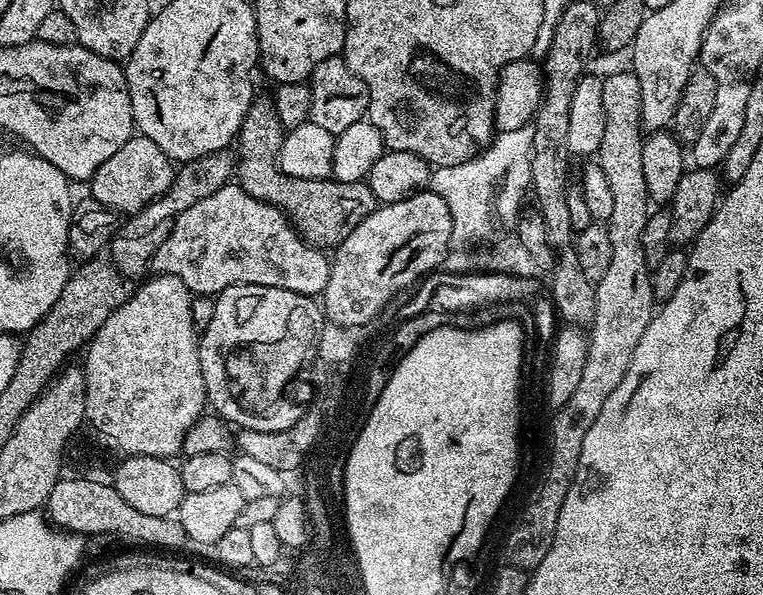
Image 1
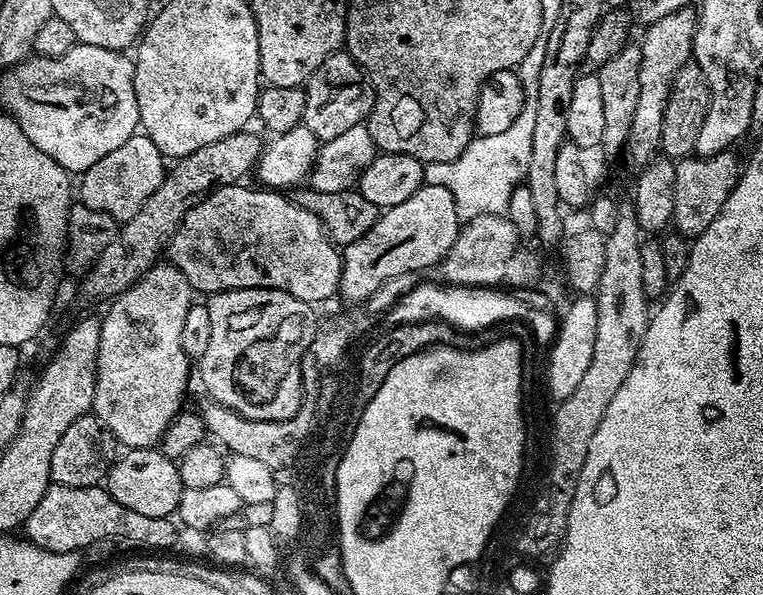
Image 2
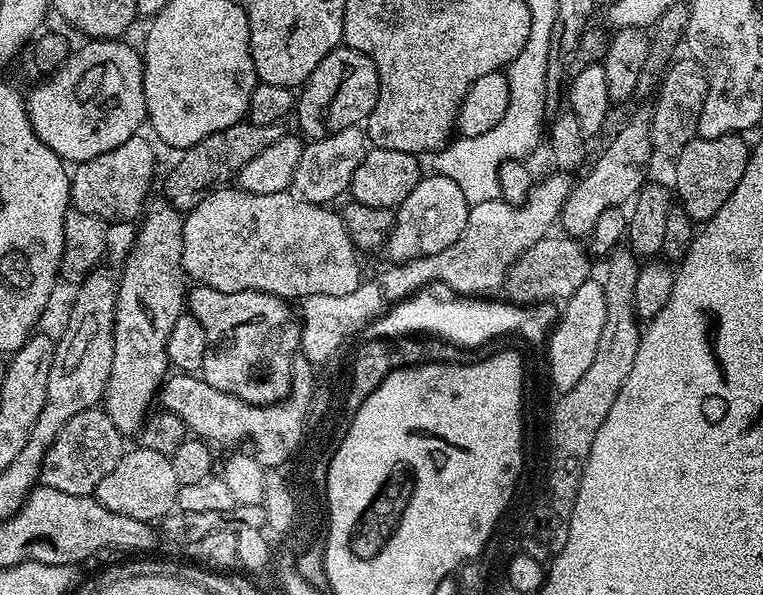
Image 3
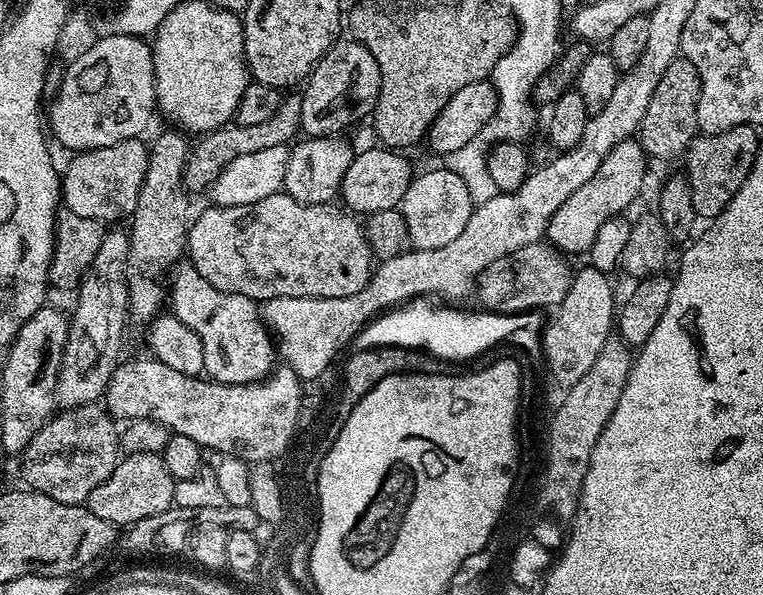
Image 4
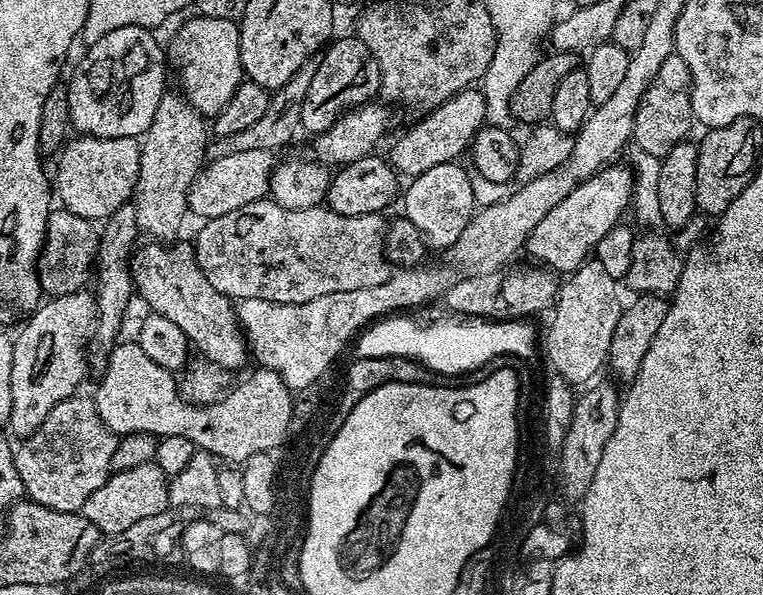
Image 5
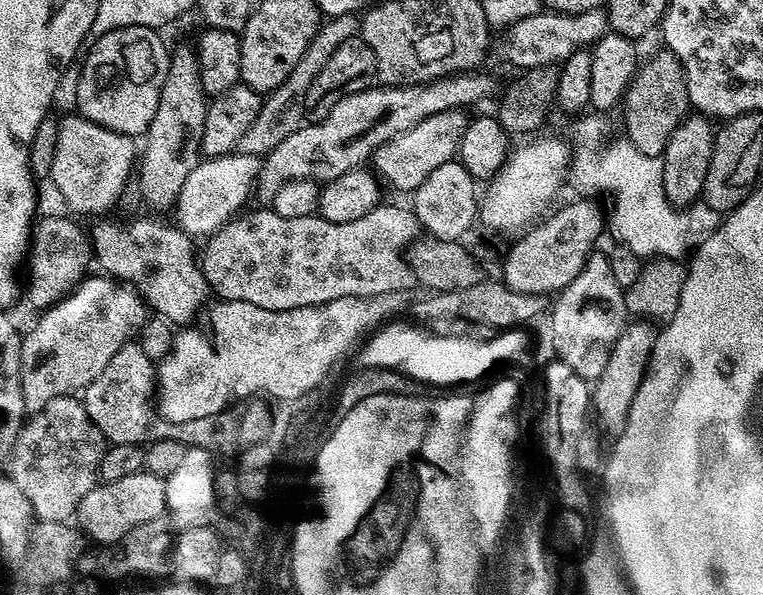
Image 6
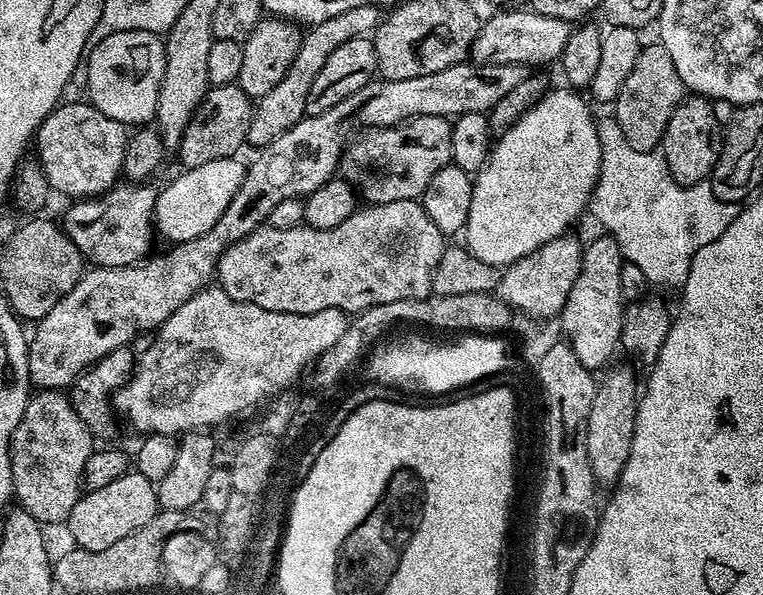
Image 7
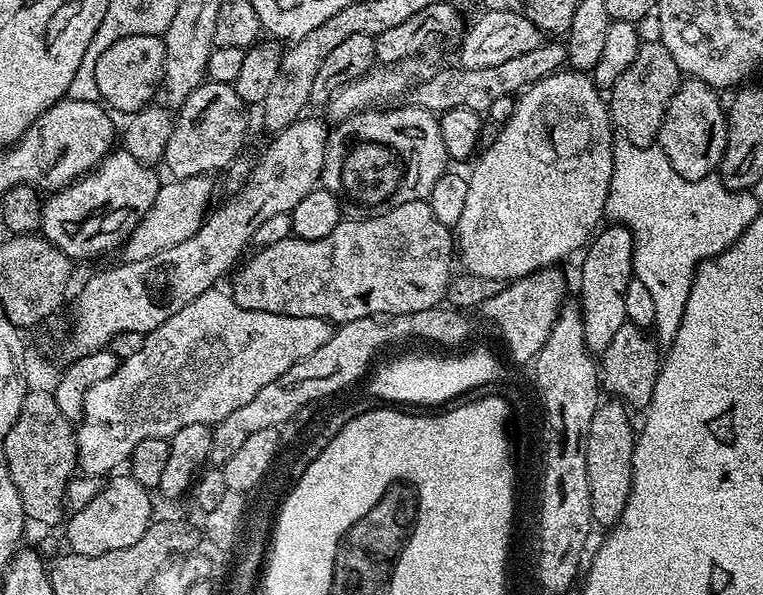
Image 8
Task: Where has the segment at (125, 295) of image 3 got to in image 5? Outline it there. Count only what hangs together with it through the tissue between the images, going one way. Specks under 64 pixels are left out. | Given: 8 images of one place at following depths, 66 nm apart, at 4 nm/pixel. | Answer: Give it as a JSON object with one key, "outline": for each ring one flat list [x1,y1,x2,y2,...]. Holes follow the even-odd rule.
{"outline":[[165,91,154,122,140,140,140,169,134,193,137,226,149,241,172,242,177,239,184,216,189,215,188,192,206,163,210,128,205,117,195,112,179,91]]}

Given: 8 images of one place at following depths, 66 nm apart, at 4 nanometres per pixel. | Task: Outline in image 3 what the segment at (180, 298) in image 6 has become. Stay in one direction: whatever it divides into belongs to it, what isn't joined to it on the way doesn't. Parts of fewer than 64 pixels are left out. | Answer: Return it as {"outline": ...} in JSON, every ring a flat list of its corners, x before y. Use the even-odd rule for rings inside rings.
{"outline":[[196,286,187,293,186,308,205,328,210,354,204,360,202,379,247,404,277,404,292,389,292,360,300,352,300,321,289,301,273,292,219,292]]}

